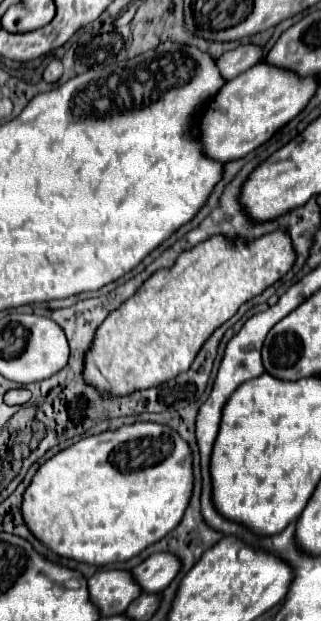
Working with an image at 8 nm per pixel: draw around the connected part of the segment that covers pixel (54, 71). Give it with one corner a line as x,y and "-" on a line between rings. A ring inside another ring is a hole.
54,59
54,61
46,67
46,71
44,71
44,81
46,81
46,83
54,83
54,81
60,79
60,75
62,75
62,61
60,61
60,59

